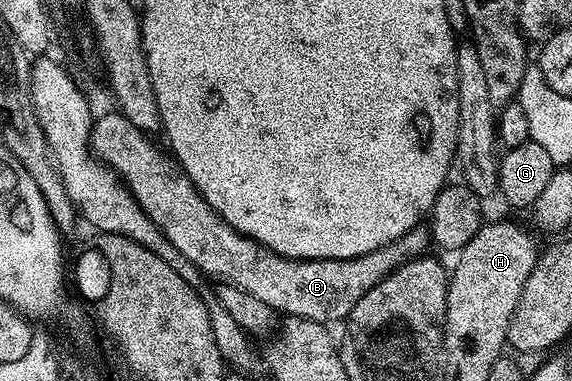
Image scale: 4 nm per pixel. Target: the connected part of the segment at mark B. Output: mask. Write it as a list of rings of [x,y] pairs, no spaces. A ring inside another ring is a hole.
[[[118,112],[103,114],[100,118],[98,115],[91,124],[92,155],[96,159],[106,162],[116,174],[125,179],[127,189],[135,195],[135,199],[139,201],[143,211],[157,223],[160,232],[175,245],[177,252],[181,252],[181,256],[185,256],[197,269],[202,270],[208,279],[220,278],[221,281],[231,285],[228,287],[239,292],[249,293],[250,296],[255,296],[257,300],[263,300],[280,315],[292,318],[308,318],[324,324],[342,323],[357,304],[357,300],[361,300],[361,296],[365,296],[365,292],[369,292],[369,288],[373,288],[382,278],[388,278],[390,274],[394,274],[395,269],[403,262],[408,262],[410,258],[420,257],[426,251],[423,249],[426,248],[427,242],[429,246],[428,231],[423,228],[416,228],[395,242],[382,246],[379,250],[349,260],[283,258],[279,254],[274,254],[268,246],[263,246],[252,238],[238,234],[199,195],[197,188],[187,179],[186,174],[179,169],[178,165],[166,153],[163,155],[147,138],[150,137],[144,131],[137,129],[133,124],[129,124],[127,117]]]

